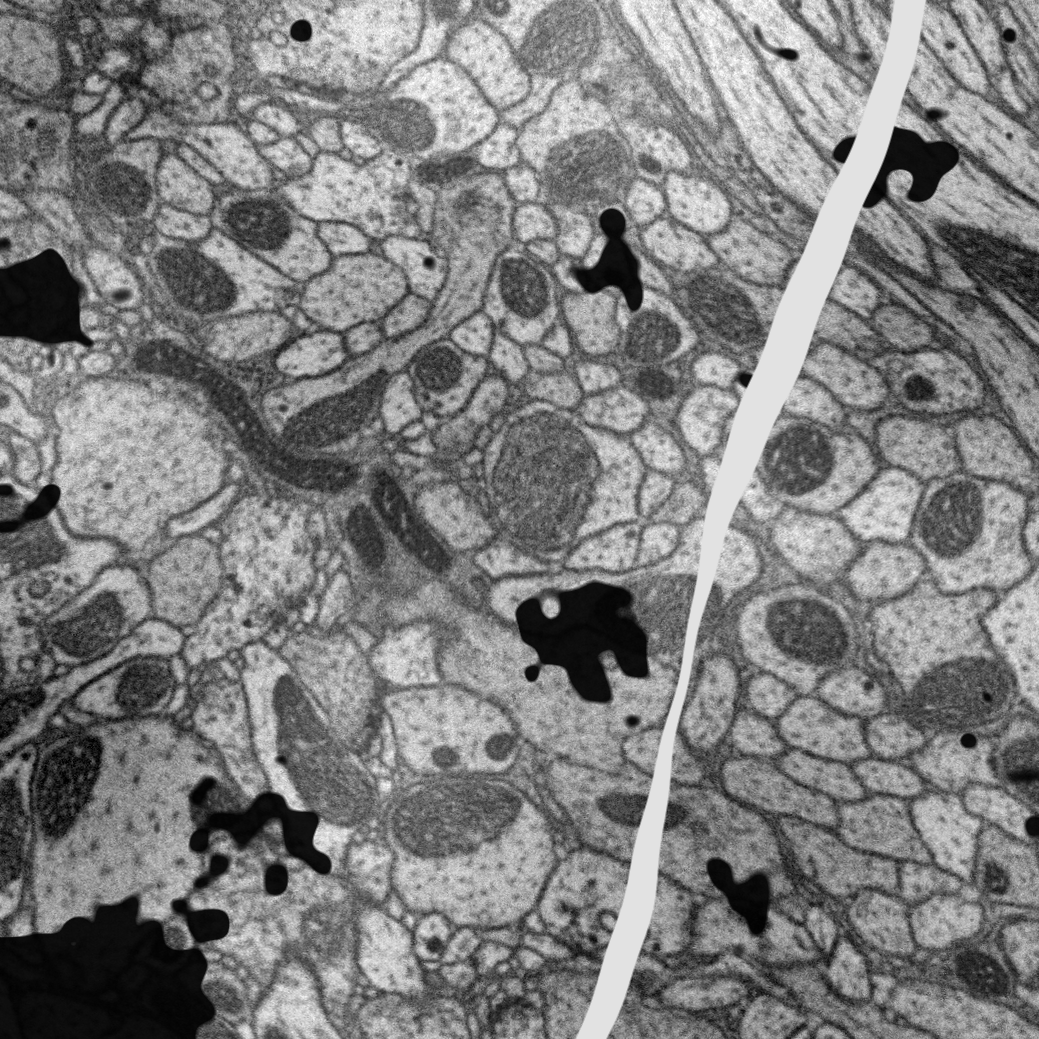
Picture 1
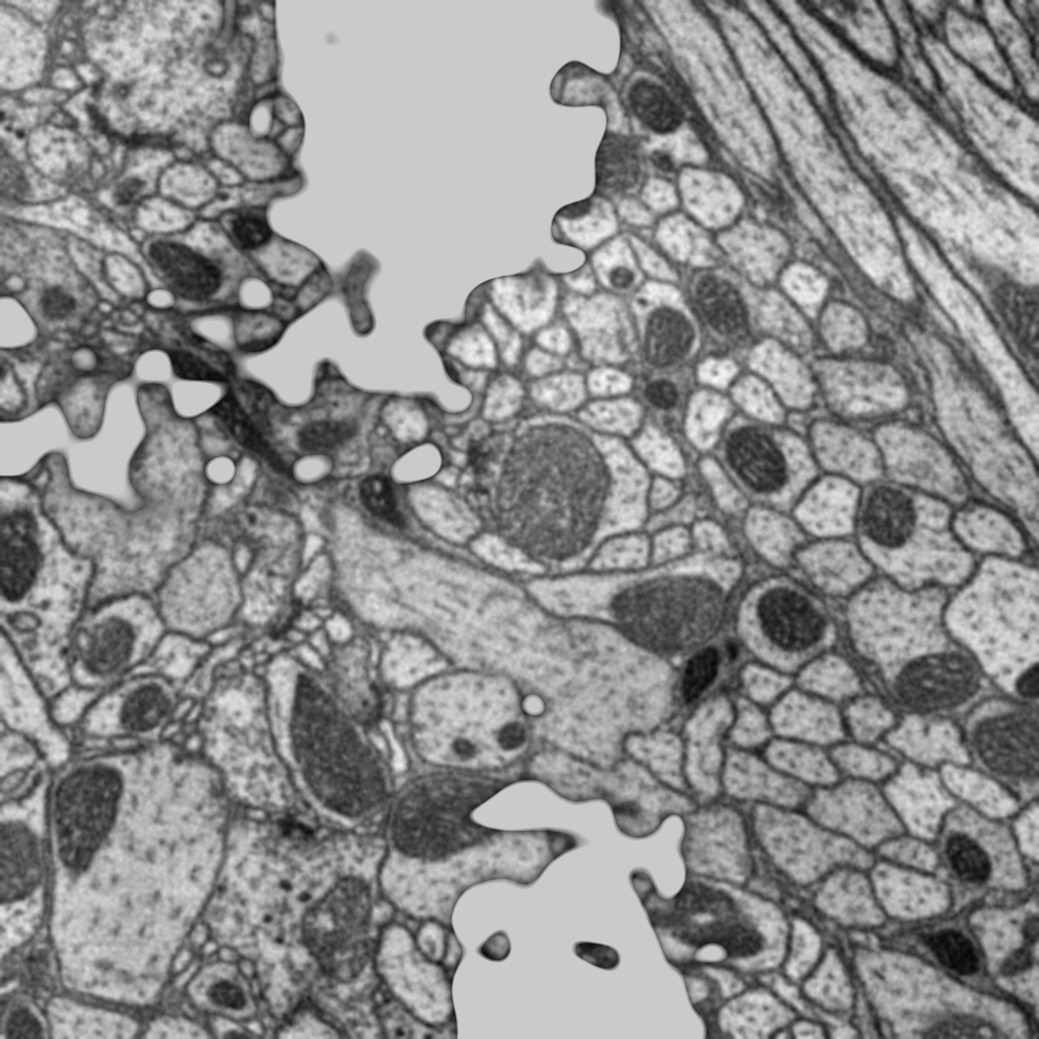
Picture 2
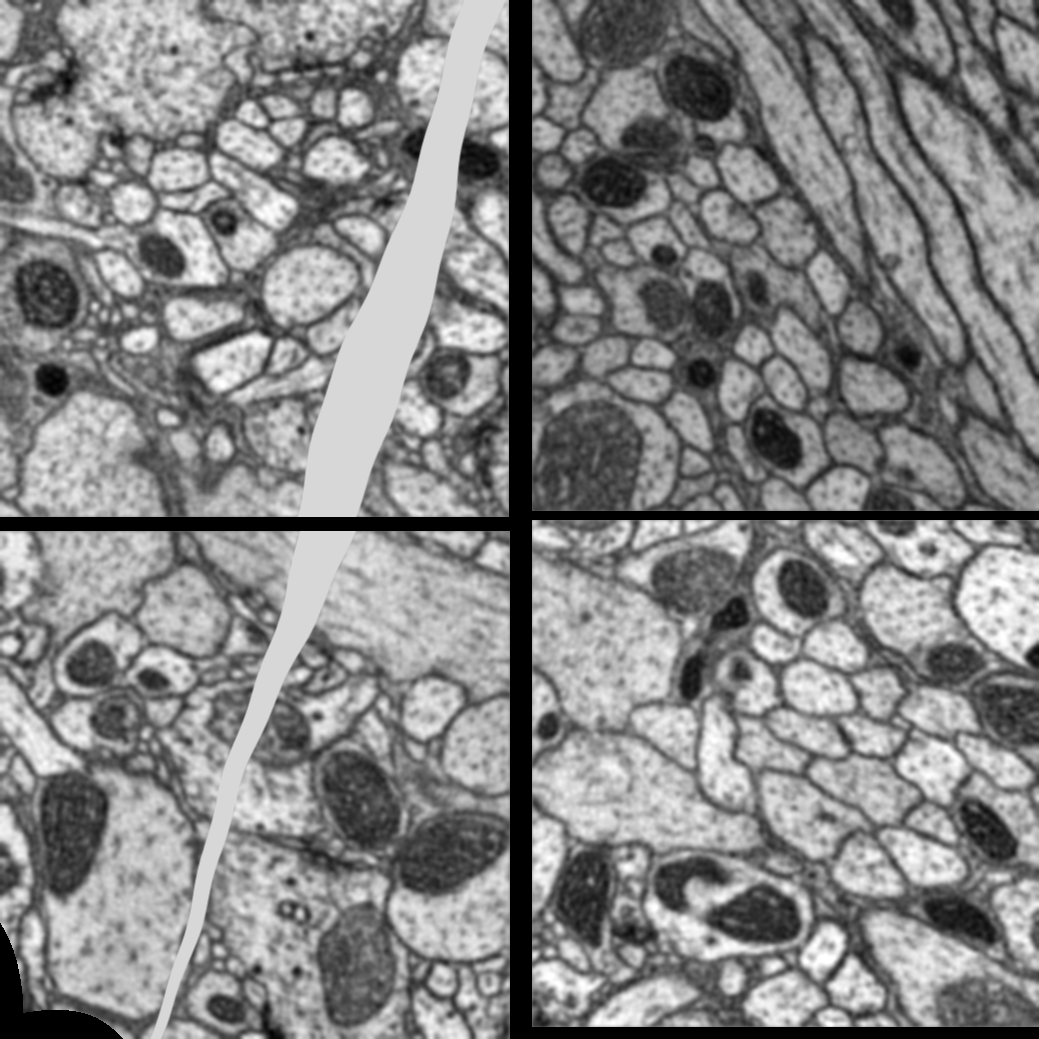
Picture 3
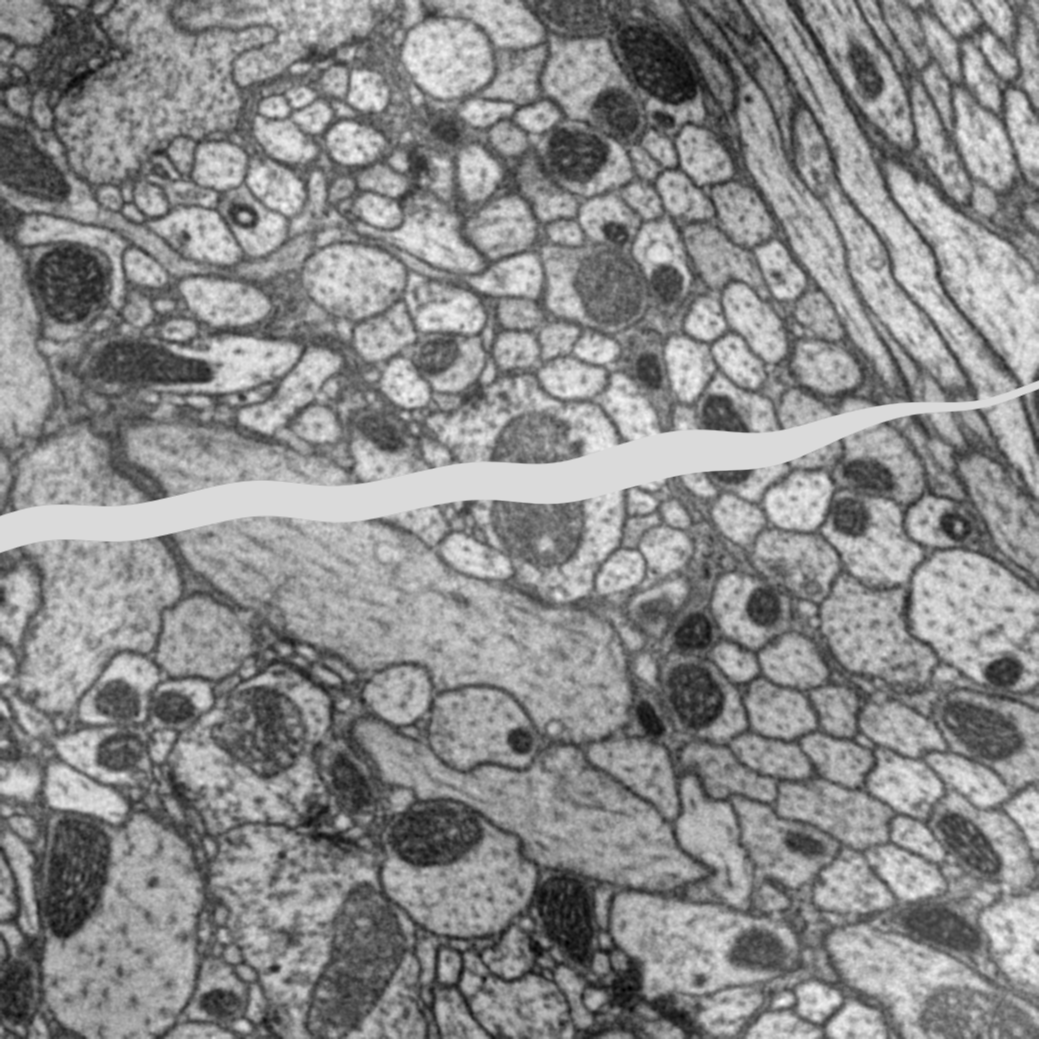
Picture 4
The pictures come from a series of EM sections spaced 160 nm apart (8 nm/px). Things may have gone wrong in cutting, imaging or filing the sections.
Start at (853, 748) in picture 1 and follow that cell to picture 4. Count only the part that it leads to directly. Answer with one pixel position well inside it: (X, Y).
(773, 712)

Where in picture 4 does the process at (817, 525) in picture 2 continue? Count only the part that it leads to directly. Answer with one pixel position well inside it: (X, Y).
(800, 502)

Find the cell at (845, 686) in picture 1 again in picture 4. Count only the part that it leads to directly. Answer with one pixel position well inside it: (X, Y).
(792, 661)

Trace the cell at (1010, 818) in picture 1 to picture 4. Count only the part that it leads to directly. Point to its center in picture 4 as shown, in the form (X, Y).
(981, 787)

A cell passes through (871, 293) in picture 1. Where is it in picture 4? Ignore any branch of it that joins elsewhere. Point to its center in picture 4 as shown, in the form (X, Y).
(784, 279)

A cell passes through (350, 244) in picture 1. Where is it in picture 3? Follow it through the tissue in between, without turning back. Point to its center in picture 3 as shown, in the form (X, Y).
(269, 204)

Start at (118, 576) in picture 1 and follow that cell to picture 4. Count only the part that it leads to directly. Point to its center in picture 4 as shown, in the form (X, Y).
(123, 696)

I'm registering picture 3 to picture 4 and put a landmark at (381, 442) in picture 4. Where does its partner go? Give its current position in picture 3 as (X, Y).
(394, 466)

